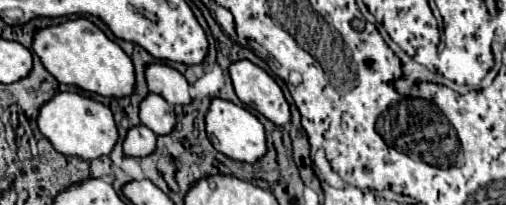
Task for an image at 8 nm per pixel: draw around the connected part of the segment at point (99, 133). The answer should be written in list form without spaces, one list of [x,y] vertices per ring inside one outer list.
[[[74,91],[56,93],[48,103],[44,103],[44,107],[40,107],[38,127],[58,153],[80,159],[98,159],[108,155],[118,141],[118,129],[112,111],[106,105]]]

